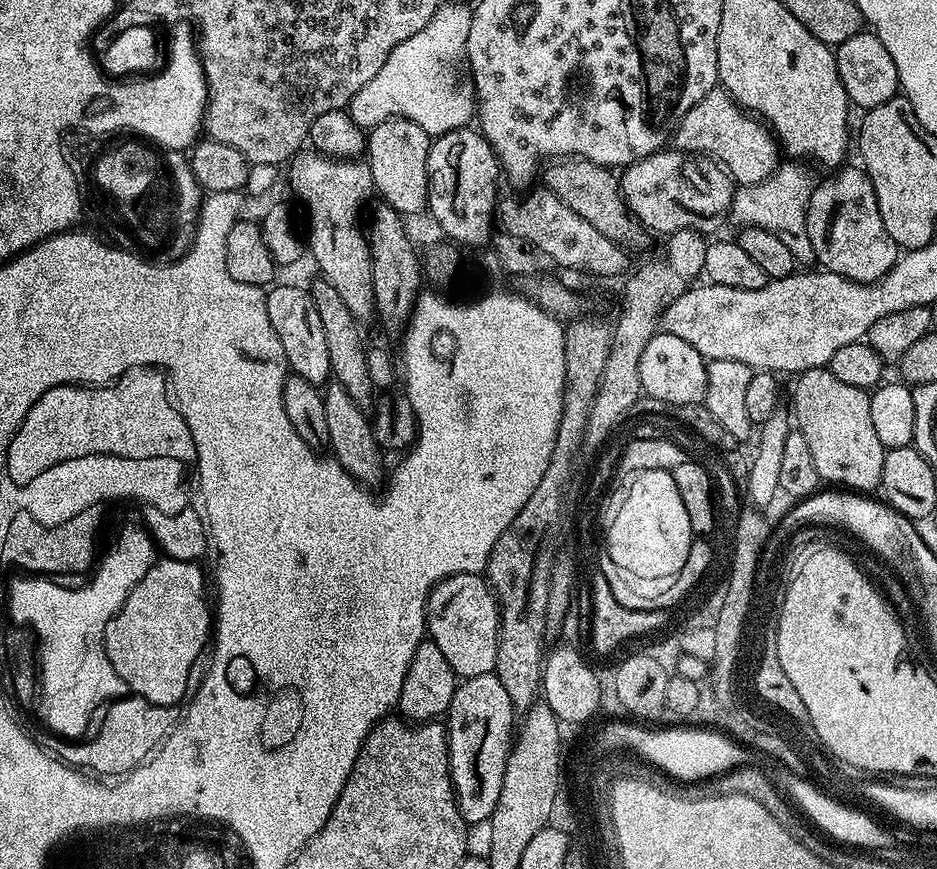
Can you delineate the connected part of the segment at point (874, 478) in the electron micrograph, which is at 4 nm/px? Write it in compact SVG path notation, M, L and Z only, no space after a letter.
M827 367L806 370L799 373L795 380L796 389L792 392L792 400L796 403L794 424L810 446L810 455L814 458L814 466L818 470L821 481L828 483L829 480L832 483L829 485L839 486L844 490L855 490L861 494L871 493L871 488L879 489L886 450L882 442L878 442L878 433L870 423L869 393L865 389L850 386L834 378L834 374L829 372Z

